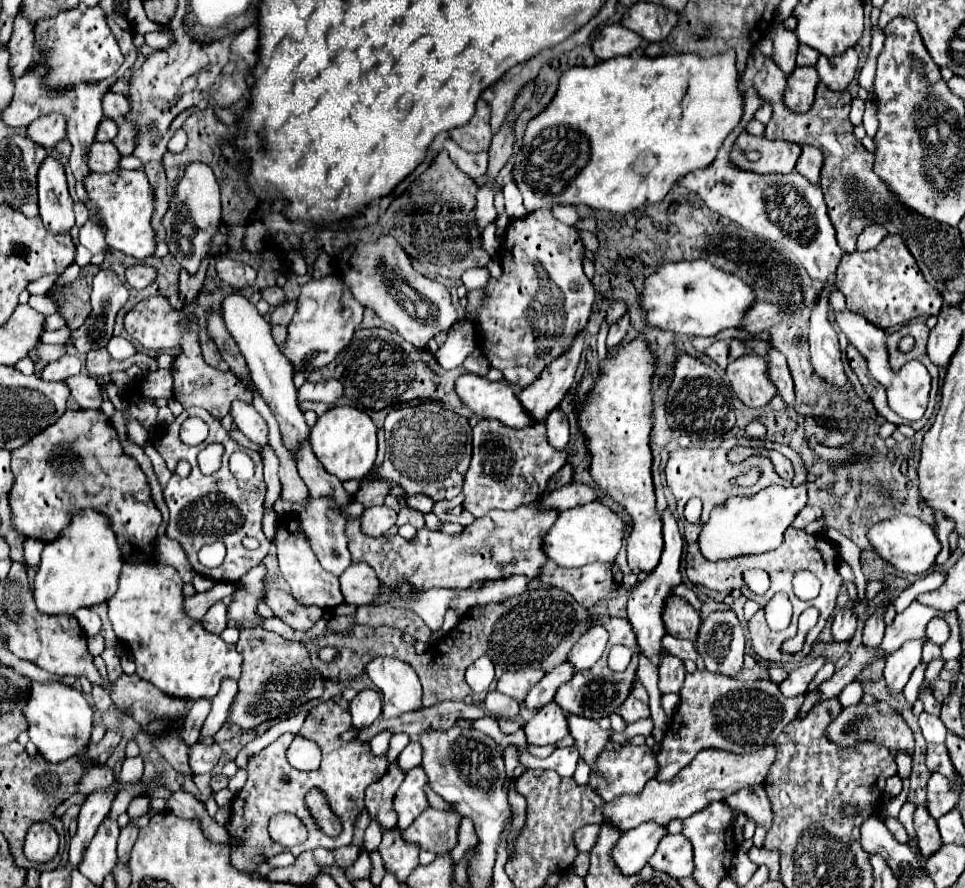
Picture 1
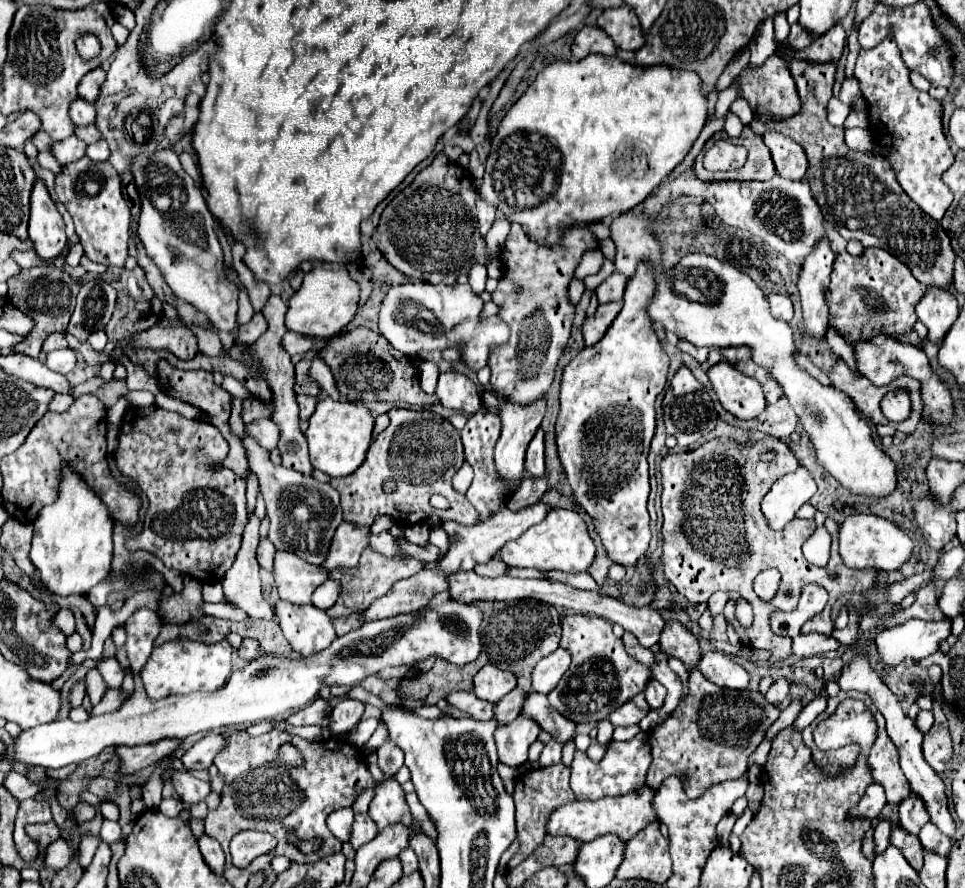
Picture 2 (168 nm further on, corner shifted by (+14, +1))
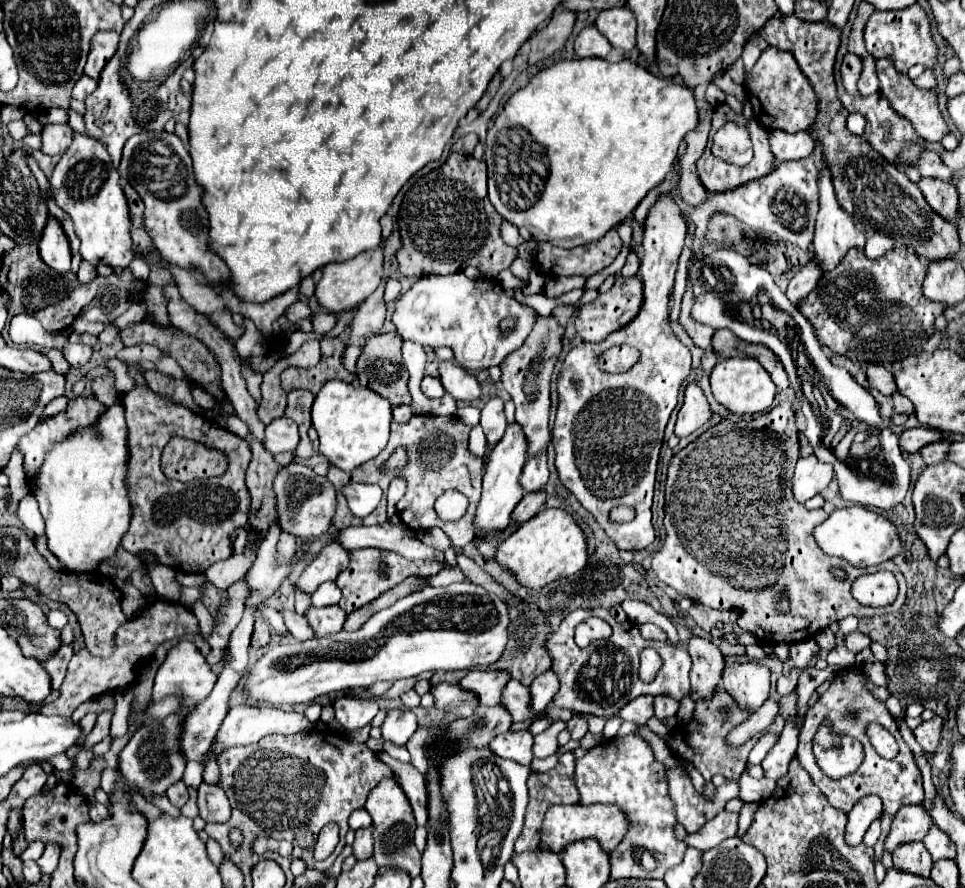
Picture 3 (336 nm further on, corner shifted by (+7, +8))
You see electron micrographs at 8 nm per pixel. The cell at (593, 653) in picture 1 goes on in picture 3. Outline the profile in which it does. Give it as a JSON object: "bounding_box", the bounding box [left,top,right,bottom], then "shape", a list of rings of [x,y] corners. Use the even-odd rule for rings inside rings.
{"bounding_box":[530,668,560,712],"shape":[[[552,668],[548,672],[542,672],[540,676],[536,676],[536,680],[530,684],[532,708],[536,712],[542,712],[552,702],[558,688],[560,688],[560,680],[556,680],[556,672],[552,672]]]}

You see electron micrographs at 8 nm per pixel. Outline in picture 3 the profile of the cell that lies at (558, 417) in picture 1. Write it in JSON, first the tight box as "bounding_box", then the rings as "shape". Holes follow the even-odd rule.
{"bounding_box":[520,456,548,492],"shape":[[[532,456],[526,460],[526,466],[522,470],[520,478],[524,492],[534,492],[542,490],[548,482],[548,466],[546,466],[546,456]]]}

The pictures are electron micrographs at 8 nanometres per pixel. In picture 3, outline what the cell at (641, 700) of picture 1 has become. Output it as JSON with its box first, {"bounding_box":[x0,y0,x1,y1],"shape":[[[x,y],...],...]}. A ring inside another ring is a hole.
{"bounding_box":[620,696,654,724],"shape":[[[638,696],[636,700],[632,700],[632,704],[626,704],[620,710],[620,718],[622,720],[632,720],[636,724],[646,724],[648,718],[654,716],[654,696]]]}

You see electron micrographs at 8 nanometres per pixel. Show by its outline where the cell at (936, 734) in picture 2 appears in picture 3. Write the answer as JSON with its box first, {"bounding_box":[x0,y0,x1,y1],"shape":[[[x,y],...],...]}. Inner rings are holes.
{"bounding_box":[914,716,944,754],"shape":[[[936,716],[928,722],[922,722],[914,730],[916,742],[924,748],[924,752],[928,752],[928,754],[936,752],[936,748],[940,746],[940,740],[942,740],[942,728],[944,728],[944,720],[940,716]]]}

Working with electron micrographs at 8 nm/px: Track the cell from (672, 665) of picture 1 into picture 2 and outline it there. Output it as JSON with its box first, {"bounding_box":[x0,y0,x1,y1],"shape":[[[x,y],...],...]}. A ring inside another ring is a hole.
{"bounding_box":[645,679,665,709],"shape":[[[653,679],[653,683],[649,683],[649,687],[645,687],[645,699],[651,709],[659,709],[665,699],[665,687]]]}

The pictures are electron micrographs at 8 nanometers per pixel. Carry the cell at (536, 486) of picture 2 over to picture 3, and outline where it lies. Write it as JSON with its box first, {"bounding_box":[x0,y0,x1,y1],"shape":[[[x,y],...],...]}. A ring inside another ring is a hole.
{"bounding_box":[512,490,546,524],"shape":[[[544,490],[524,494],[524,498],[518,502],[518,506],[512,512],[512,524],[522,524],[522,522],[530,520],[532,516],[536,516],[540,512],[540,508],[544,506],[544,498],[546,498]]]}

